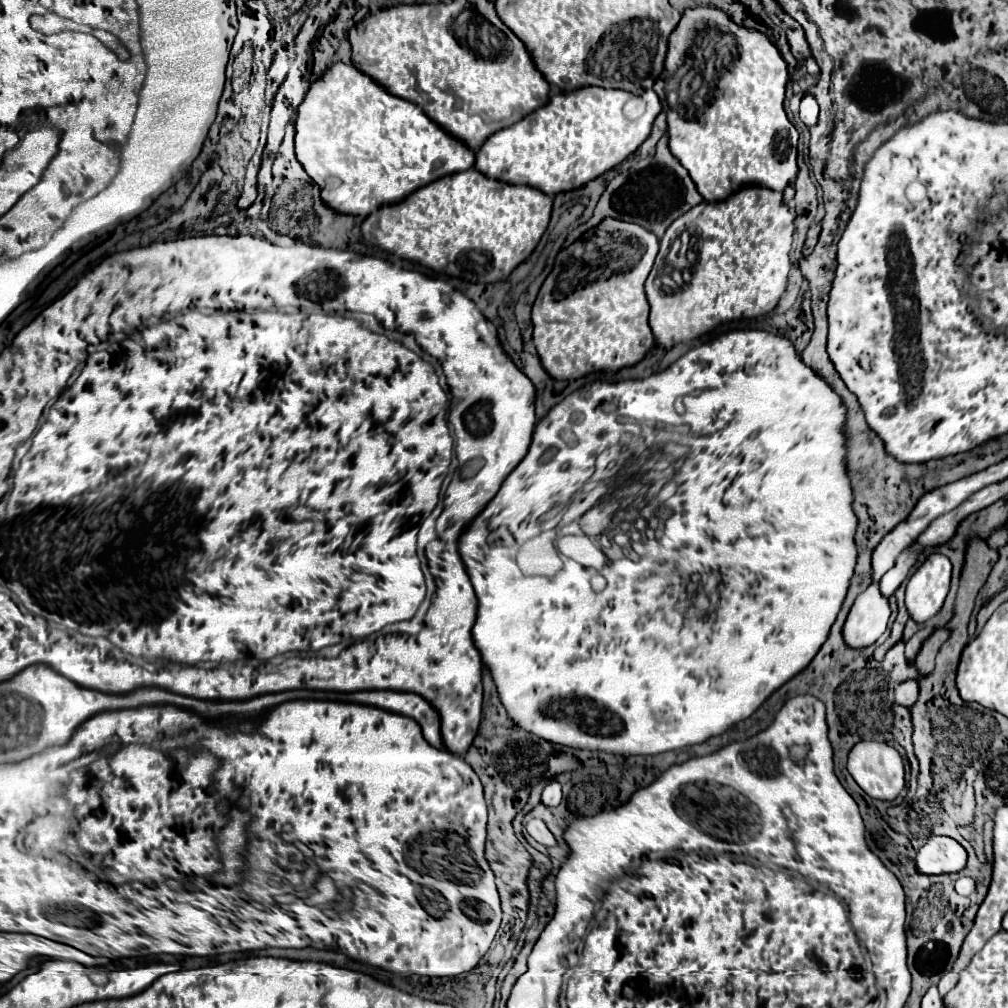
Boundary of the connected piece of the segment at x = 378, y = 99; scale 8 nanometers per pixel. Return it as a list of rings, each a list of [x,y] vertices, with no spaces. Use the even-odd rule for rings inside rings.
[[[335,62],[315,80],[315,84],[311,84],[307,96],[297,108],[295,128],[297,160],[313,178],[313,182],[319,184],[323,202],[337,212],[355,214],[361,218],[383,204],[401,202],[413,190],[441,176],[469,170],[475,162],[475,152],[465,142],[453,138],[439,124],[435,124],[417,104],[393,96],[371,76],[345,62]]]

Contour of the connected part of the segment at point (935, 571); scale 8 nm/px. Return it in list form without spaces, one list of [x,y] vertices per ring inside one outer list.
[[[931,554],[907,582],[905,606],[909,618],[923,624],[939,614],[949,594],[951,562],[943,554]]]

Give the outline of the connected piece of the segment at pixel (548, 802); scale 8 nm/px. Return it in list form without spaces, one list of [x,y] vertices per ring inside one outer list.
[[[549,782],[547,788],[543,790],[541,802],[545,806],[559,806],[559,802],[561,802],[561,784],[559,782]]]

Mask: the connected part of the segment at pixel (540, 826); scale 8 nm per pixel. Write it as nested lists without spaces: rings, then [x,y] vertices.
[[[531,820],[531,822],[527,824],[527,832],[529,832],[539,844],[543,844],[543,846],[547,846],[547,848],[557,846],[555,836],[549,832],[549,828],[545,826],[543,820]]]

